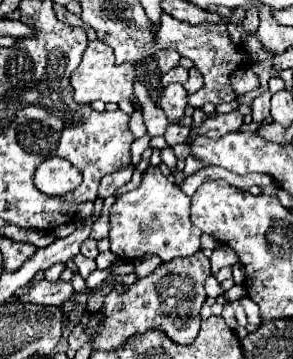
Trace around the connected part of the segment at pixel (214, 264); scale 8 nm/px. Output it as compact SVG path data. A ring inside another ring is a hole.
M219 246L213 250L210 257L211 271L215 275L221 268L233 266L239 262L236 253L229 246Z

